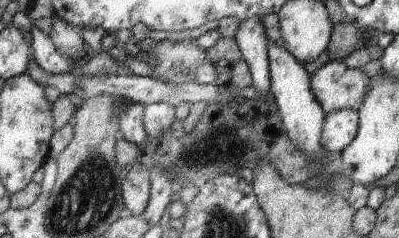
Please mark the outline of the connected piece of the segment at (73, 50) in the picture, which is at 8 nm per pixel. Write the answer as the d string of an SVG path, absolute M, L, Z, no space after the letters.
M57 16L52 20L52 29L48 36L63 56L77 60L88 50L82 31L83 27L69 24Z

